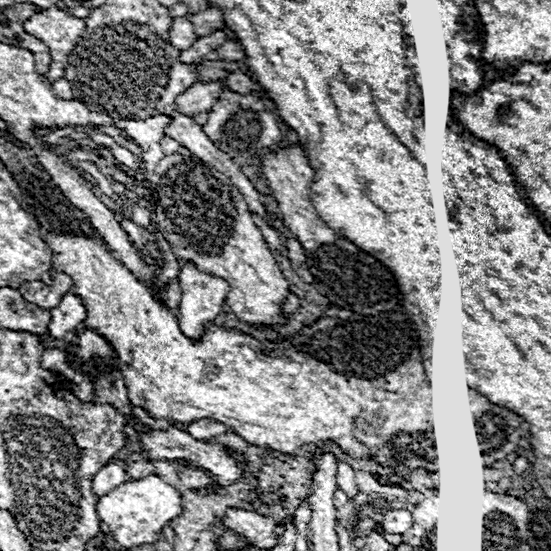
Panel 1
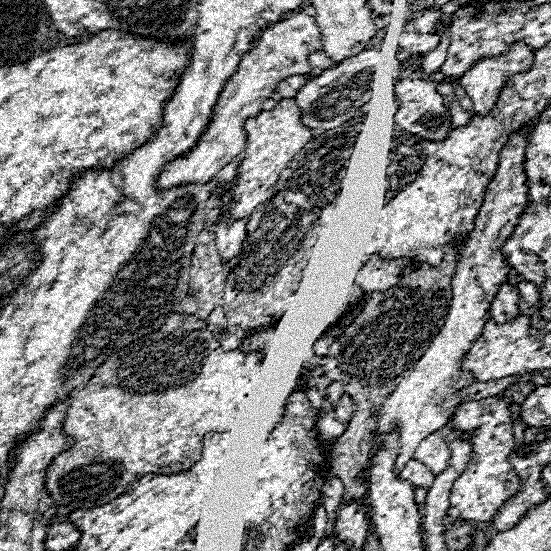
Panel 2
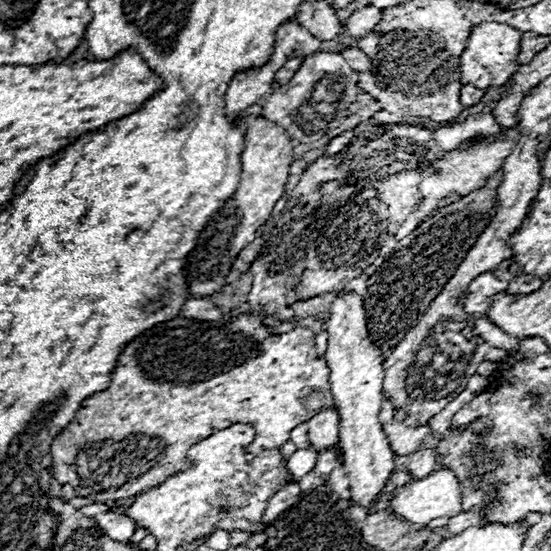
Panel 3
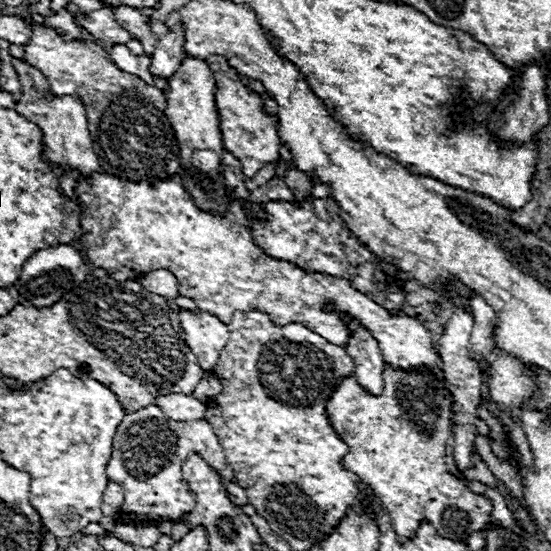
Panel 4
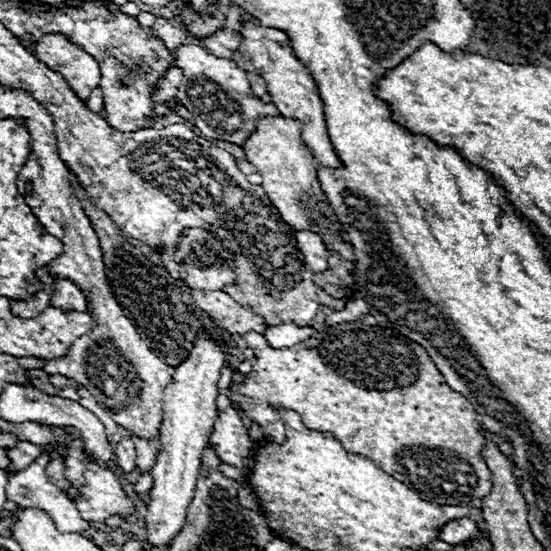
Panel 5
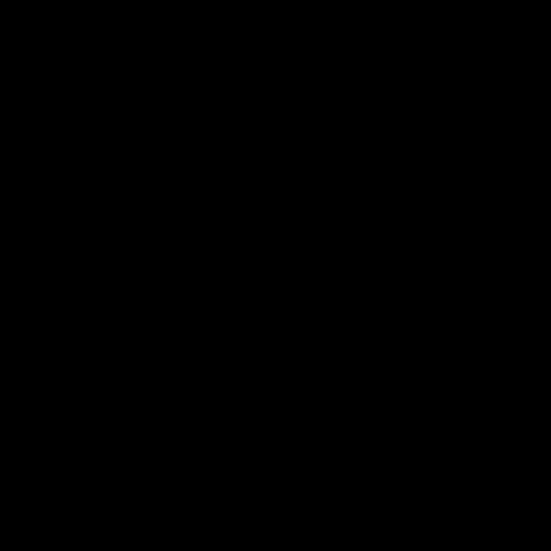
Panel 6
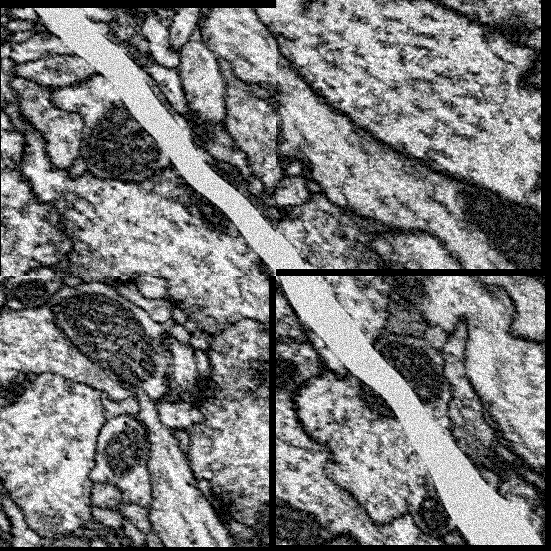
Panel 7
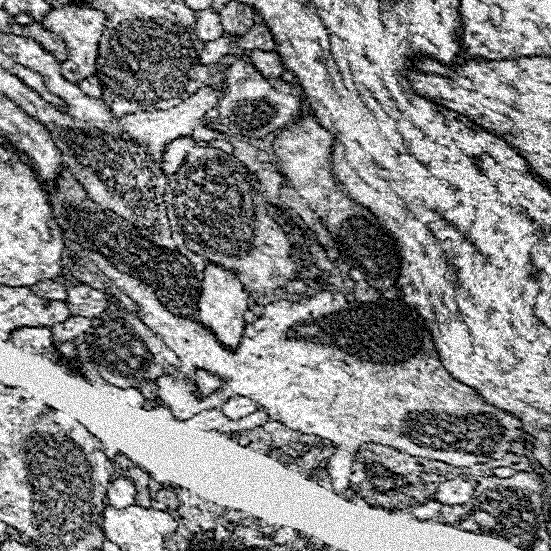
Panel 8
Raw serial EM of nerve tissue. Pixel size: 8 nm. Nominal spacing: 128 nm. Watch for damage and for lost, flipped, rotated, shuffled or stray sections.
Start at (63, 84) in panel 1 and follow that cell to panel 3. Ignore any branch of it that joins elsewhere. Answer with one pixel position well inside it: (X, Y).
(469, 94)

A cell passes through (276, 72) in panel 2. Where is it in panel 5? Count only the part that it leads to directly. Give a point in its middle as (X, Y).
(267, 52)

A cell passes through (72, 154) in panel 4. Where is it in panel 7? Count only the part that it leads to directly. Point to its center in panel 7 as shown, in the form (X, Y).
(63, 130)

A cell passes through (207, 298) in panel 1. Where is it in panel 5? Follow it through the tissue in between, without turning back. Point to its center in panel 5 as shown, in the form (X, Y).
(189, 407)

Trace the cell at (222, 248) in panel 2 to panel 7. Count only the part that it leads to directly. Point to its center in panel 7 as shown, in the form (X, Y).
(293, 191)

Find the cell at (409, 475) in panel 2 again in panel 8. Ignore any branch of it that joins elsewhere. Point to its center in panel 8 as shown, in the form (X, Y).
(356, 374)

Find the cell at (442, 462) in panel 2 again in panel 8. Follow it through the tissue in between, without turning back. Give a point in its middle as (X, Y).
(122, 492)

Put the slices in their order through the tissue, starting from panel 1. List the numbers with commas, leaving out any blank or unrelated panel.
1, 8, 3, 5, 2, 7, 4

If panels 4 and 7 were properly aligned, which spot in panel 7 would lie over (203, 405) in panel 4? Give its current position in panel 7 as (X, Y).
(181, 412)

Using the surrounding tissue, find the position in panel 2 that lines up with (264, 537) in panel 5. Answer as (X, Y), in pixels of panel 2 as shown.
(304, 545)

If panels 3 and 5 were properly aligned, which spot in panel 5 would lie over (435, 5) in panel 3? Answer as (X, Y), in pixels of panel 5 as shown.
(117, 10)

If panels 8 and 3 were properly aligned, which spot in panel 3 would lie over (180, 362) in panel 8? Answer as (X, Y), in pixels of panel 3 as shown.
(388, 372)

